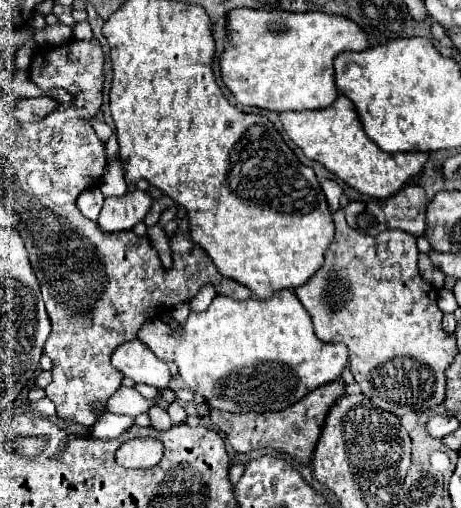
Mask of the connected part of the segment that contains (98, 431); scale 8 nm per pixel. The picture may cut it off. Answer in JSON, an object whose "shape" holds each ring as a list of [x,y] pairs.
{"shape":[[[105,412],[99,416],[99,420],[91,426],[89,432],[93,438],[111,440],[111,438],[119,438],[121,434],[125,434],[133,424],[135,420],[131,416],[119,416],[119,414]]]}

